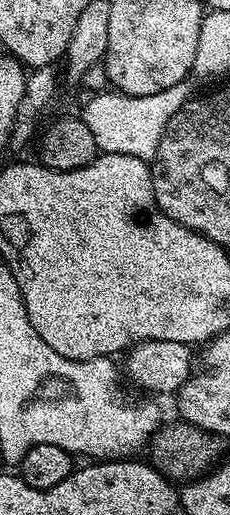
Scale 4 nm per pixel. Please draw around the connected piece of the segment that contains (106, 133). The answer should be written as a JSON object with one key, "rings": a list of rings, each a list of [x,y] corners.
{"rings":[[[183,81],[172,85],[172,89],[164,89],[148,97],[132,97],[123,95],[117,89],[105,89],[87,101],[86,108],[80,111],[80,118],[88,125],[88,129],[92,129],[92,137],[96,137],[99,152],[150,161],[160,145],[160,137],[164,137],[168,121],[192,97],[188,84]]]}

